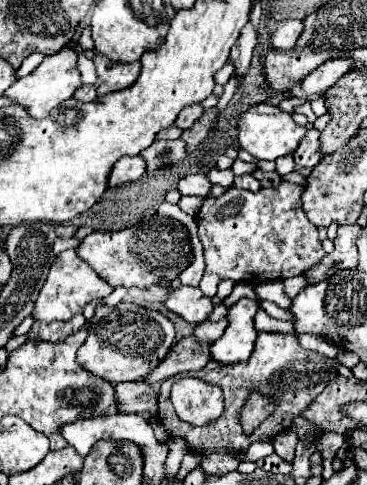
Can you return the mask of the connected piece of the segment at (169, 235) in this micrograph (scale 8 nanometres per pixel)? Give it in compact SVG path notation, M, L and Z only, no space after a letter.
M152 215L144 223L120 231L94 231L78 247L78 255L112 287L148 289L162 281L170 287L172 281L192 263L192 243L188 229L172 217Z

